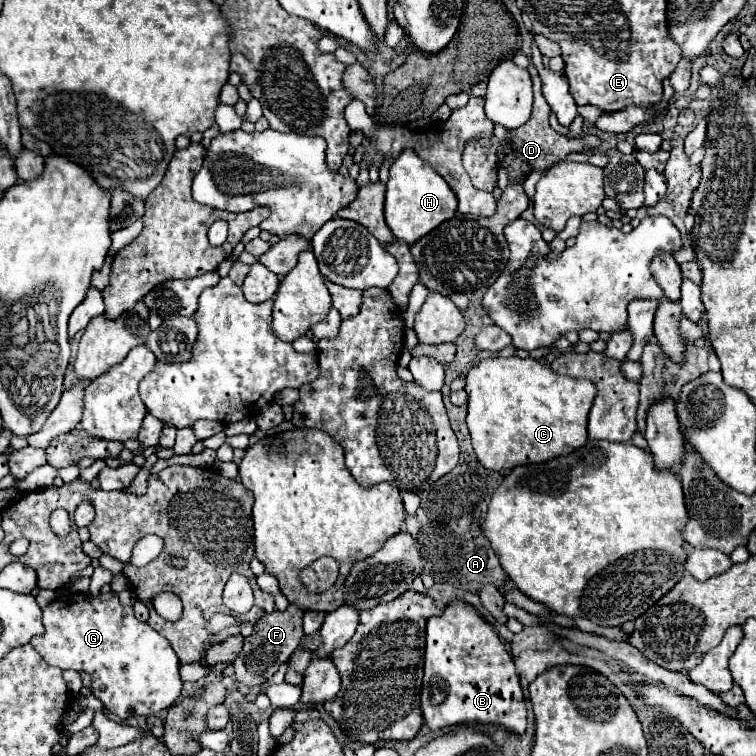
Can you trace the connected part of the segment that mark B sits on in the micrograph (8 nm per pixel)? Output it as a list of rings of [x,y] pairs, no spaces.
[[[452,599],[438,617],[428,619],[426,627],[426,657],[424,657],[424,683],[422,683],[422,713],[424,725],[432,731],[462,725],[462,723],[498,723],[518,735],[526,731],[526,701],[512,655],[502,645],[494,627],[464,601]]]

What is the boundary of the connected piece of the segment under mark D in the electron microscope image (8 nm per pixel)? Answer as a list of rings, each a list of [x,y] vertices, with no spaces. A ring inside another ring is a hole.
[[[532,71],[532,81],[534,81],[534,109],[532,109],[532,117],[528,119],[528,123],[524,123],[518,129],[508,131],[508,135],[506,135],[506,139],[502,143],[494,135],[492,137],[472,137],[468,141],[468,145],[464,147],[462,163],[464,163],[464,169],[470,175],[472,185],[476,189],[494,191],[500,169],[508,171],[508,179],[510,181],[524,183],[526,177],[532,171],[544,171],[550,165],[564,161],[570,153],[582,153],[584,145],[600,147],[600,139],[594,137],[594,135],[586,135],[582,139],[566,139],[564,135],[558,135],[548,123],[550,105],[546,103],[544,95],[542,95],[542,79],[534,71]]]

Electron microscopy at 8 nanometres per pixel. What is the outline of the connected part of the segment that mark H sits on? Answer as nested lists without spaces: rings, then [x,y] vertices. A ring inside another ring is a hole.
[[[406,149],[390,167],[390,179],[386,183],[386,223],[396,239],[414,243],[428,235],[442,221],[454,217],[458,199],[446,181],[430,167],[428,161],[420,159],[414,149]]]

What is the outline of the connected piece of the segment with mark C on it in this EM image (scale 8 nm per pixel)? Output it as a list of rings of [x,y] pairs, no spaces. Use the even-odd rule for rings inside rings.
[[[490,357],[490,359],[482,359],[478,367],[472,367],[468,371],[466,391],[468,391],[468,417],[466,417],[466,423],[468,423],[470,435],[472,435],[472,447],[474,447],[474,453],[476,453],[478,461],[490,471],[510,471],[510,469],[514,469],[518,465],[544,463],[544,461],[560,457],[560,455],[570,455],[574,449],[584,447],[586,441],[588,441],[588,431],[586,431],[588,413],[590,413],[590,407],[592,407],[594,397],[596,397],[596,387],[588,379],[574,379],[574,377],[568,377],[568,375],[558,375],[550,367],[546,367],[540,361],[530,359],[530,357],[528,359],[520,359],[520,357]]]

